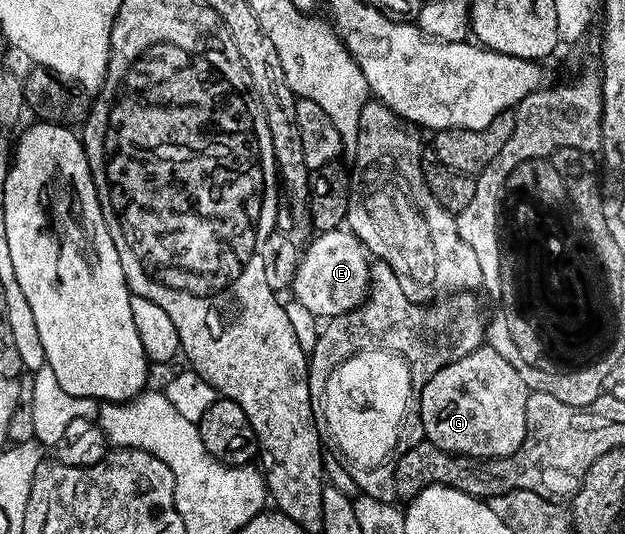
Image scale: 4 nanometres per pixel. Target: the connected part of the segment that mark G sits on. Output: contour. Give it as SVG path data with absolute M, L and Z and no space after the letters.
M482 344L474 352L446 364L430 380L418 390L418 401L421 408L422 425L425 429L425 439L434 443L451 454L460 454L464 458L478 458L491 460L505 458L522 444L526 436L526 400L529 391L526 384L522 384L522 376L514 372L514 364L510 360L502 360L498 352L487 344Z

